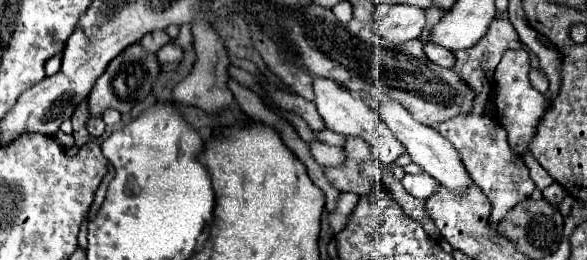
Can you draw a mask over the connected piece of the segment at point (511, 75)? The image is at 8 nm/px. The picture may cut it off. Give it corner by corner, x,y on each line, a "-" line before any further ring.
507,50
503,54
503,60
499,62
497,70
495,70
495,102
497,102
497,118
503,124
503,128
507,128
509,134
509,144
511,148
521,156
527,146
531,136
535,134
535,128
539,124
539,118
543,116
543,112
547,110
547,98
533,90
531,82
529,82
529,70
531,70
531,62
525,50

